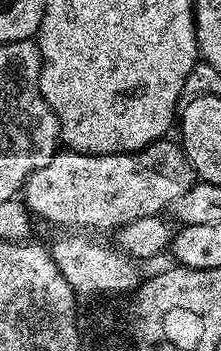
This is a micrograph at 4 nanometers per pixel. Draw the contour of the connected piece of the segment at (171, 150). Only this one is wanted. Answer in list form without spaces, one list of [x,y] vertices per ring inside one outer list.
[[[165,137],[140,151],[117,155],[57,154],[42,169],[30,173],[22,188],[22,202],[37,220],[56,223],[61,211],[88,227],[109,229],[161,214],[197,182],[183,146],[170,140]]]

